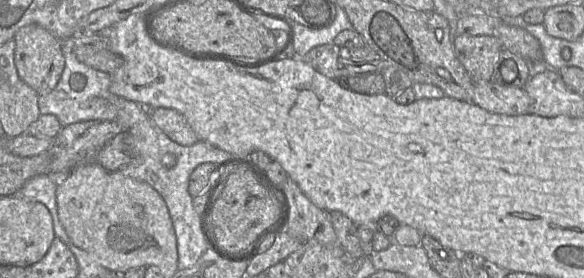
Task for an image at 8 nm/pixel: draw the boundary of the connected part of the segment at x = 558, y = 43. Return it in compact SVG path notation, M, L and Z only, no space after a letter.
M503 16L499 18L505 24L523 28L539 41L543 52L543 60L549 69L560 70L567 66L567 60L563 59L562 51L568 46L568 41L550 36L543 24L532 25L526 23L523 16Z

